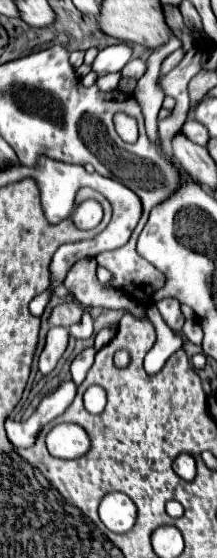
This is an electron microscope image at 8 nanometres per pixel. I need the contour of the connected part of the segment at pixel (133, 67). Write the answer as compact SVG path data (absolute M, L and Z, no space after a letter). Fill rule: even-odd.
M143 59L129 61L129 65L125 65L125 69L121 71L121 75L129 77L129 79L137 79L137 77L141 77L141 73L145 73L145 61Z

